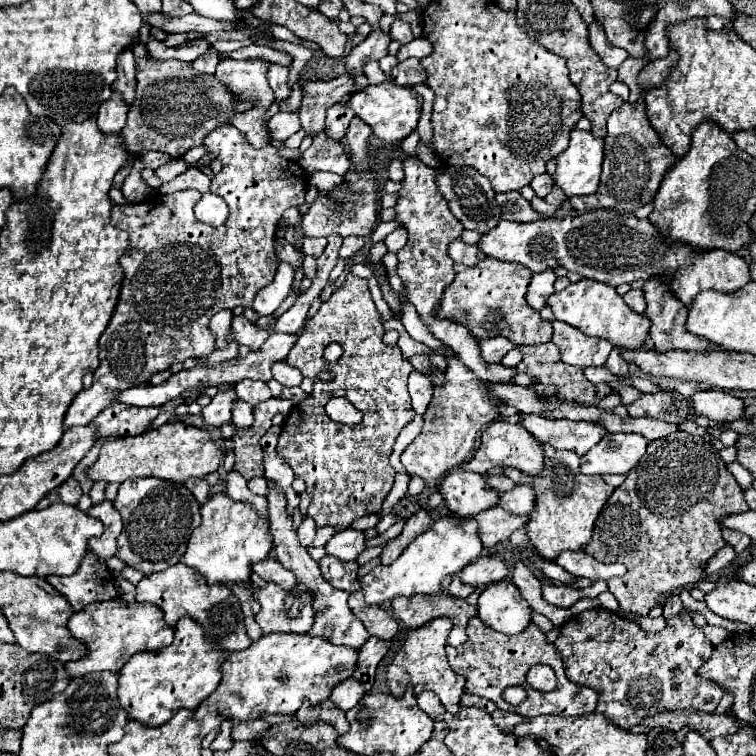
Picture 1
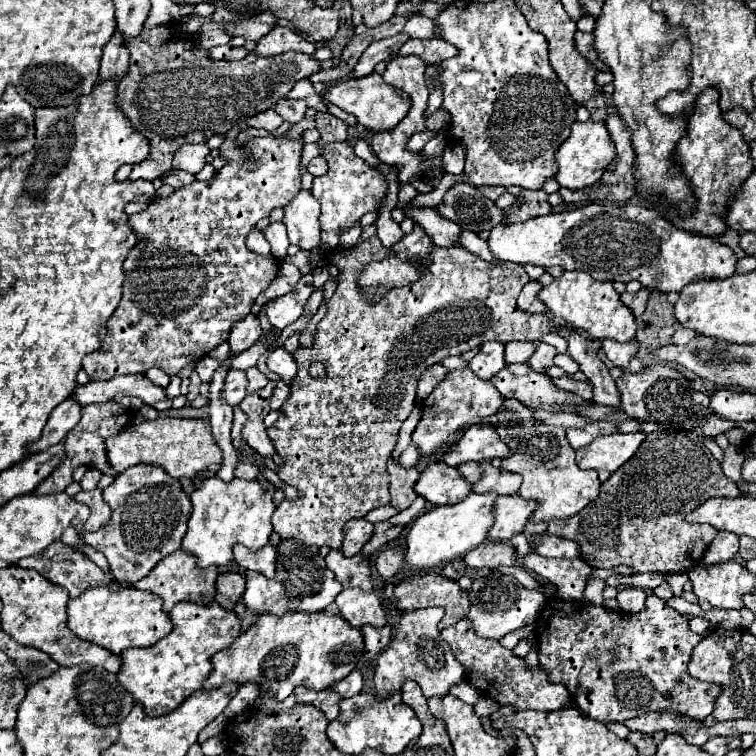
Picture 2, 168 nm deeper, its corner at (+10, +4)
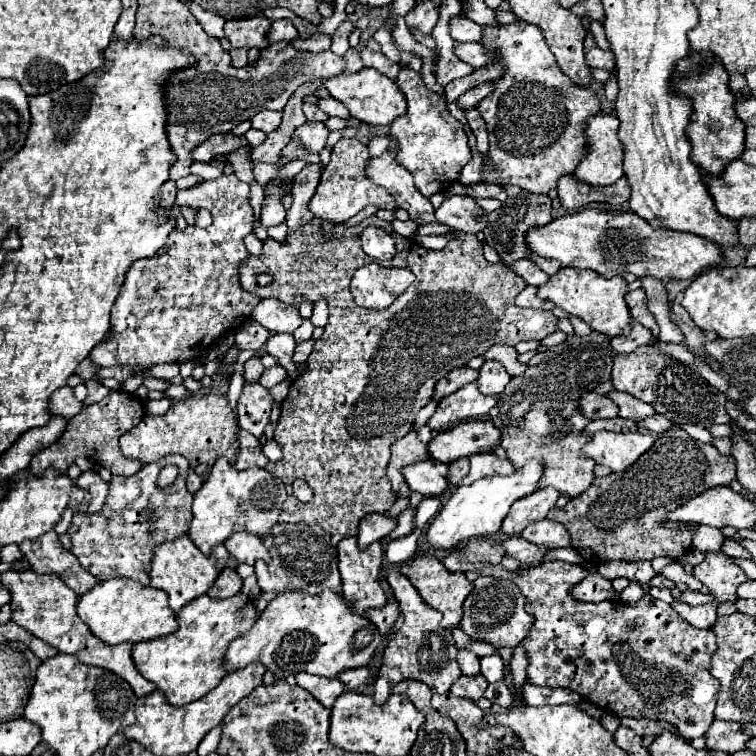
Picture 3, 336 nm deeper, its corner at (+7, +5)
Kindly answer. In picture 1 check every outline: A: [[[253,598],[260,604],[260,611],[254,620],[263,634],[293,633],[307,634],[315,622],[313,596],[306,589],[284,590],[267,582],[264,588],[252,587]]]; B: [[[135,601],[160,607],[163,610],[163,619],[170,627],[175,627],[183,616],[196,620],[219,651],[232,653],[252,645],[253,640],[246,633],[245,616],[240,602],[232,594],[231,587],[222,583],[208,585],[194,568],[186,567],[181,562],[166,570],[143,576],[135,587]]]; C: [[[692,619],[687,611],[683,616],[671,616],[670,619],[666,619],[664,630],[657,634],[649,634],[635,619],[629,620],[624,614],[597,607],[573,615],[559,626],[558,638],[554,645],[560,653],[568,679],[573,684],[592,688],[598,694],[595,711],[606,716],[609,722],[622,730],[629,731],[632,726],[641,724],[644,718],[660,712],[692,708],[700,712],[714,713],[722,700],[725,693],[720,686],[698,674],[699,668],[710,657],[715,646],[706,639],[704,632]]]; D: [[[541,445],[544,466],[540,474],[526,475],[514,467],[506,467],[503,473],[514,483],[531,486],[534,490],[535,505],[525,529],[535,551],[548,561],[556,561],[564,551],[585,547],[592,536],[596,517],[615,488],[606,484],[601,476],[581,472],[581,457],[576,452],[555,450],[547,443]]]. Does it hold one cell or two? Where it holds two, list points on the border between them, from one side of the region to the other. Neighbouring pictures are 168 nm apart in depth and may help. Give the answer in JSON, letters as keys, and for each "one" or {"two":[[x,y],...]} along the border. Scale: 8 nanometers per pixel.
{"A":"one","B":"one","C":"one","D":"one"}

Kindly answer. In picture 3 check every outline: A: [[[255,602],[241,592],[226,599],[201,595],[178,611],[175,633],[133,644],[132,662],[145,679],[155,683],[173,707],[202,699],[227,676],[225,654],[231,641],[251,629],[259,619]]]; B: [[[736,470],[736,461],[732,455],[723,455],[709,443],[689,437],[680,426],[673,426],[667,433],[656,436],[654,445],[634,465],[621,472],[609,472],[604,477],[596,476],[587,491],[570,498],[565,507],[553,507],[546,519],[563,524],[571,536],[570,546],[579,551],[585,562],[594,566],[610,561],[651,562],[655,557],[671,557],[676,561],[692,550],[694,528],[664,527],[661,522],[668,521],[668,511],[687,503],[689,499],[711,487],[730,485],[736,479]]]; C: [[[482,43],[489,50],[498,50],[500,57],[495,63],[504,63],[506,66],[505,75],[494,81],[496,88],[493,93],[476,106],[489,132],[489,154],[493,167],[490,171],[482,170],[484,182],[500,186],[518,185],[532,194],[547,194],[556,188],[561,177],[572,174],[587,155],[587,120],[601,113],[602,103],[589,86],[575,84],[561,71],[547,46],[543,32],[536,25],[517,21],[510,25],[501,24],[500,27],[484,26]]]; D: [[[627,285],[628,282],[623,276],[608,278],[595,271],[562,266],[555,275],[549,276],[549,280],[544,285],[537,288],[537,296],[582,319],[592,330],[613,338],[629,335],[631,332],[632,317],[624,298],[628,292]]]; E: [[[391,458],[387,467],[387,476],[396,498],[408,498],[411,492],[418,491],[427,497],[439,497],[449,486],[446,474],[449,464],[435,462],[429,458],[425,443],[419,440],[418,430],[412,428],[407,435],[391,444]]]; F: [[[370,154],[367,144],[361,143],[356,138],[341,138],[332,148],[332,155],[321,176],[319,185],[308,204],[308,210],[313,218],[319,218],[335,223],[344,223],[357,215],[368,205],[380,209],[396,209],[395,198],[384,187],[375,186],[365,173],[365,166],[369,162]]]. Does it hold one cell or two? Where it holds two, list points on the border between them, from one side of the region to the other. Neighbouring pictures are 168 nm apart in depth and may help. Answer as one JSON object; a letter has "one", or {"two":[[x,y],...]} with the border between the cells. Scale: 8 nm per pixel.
{"A":"one","B":"one","C":"one","D":"one","E":{"two":[[429,458],[406,464],[401,469],[404,481],[412,491]]},"F":"one"}

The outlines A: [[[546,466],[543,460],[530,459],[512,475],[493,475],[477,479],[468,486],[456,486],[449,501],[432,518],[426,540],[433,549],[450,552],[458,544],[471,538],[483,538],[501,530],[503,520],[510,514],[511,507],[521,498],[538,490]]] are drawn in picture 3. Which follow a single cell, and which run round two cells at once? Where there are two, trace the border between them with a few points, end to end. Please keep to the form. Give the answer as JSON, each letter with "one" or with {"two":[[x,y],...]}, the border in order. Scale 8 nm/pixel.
{"A":"one"}

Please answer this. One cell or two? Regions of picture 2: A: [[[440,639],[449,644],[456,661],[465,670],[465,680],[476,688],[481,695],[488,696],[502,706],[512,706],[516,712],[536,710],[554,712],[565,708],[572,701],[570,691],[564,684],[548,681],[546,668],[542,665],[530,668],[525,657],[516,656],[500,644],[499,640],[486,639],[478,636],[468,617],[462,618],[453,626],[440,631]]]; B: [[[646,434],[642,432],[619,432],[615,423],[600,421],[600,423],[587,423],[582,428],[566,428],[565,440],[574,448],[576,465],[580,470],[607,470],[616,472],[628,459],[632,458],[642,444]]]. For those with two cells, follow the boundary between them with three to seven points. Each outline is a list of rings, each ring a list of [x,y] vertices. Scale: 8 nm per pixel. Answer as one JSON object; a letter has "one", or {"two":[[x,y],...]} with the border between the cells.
{"A":"one","B":{"two":[[618,430],[600,435],[575,451]]}}

